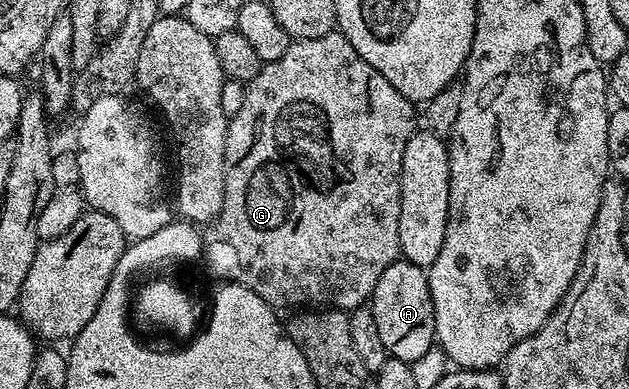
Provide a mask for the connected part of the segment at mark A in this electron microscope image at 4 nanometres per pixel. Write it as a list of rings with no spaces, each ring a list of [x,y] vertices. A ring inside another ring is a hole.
[[[403,258],[386,266],[386,270],[382,270],[382,278],[378,278],[378,286],[374,286],[372,291],[370,309],[374,323],[378,326],[382,345],[391,359],[411,365],[434,345],[434,302],[430,298],[428,273],[425,269]]]

